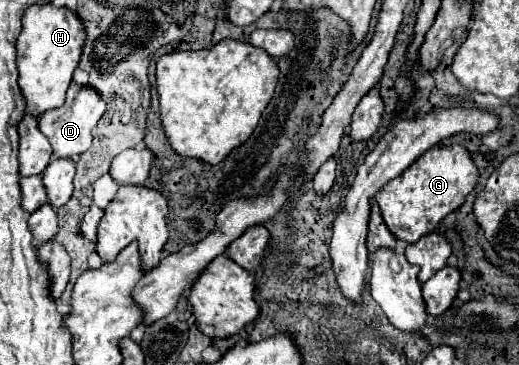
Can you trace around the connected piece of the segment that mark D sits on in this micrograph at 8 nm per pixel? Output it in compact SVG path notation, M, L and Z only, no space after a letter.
M71 84L67 90L67 100L61 108L49 110L39 118L39 130L49 138L51 146L53 146L53 154L59 158L75 158L81 156L83 152L87 152L91 148L93 142L93 128L97 126L99 118L103 116L107 104L105 100L97 94L97 90L93 90L91 86L79 86L79 84Z

